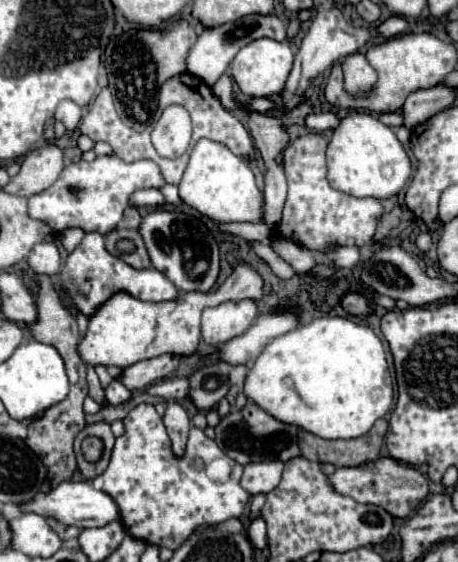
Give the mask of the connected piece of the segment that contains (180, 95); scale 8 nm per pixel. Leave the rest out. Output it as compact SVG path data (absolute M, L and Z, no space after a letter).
M182 73L182 75L176 75L176 77L168 79L162 85L162 89L160 89L160 111L166 109L168 105L182 105L182 107L188 109L188 113L192 117L192 127L194 127L190 149L196 145L198 139L206 137L206 139L212 139L212 141L218 141L218 143L228 145L228 149L234 155L240 155L246 161L254 161L256 147L252 143L250 133L246 131L246 127L242 125L242 121L238 121L234 117L232 111L228 111L226 107L222 107L220 99L212 93L212 89L202 79L198 79L198 77L190 75L190 73Z

